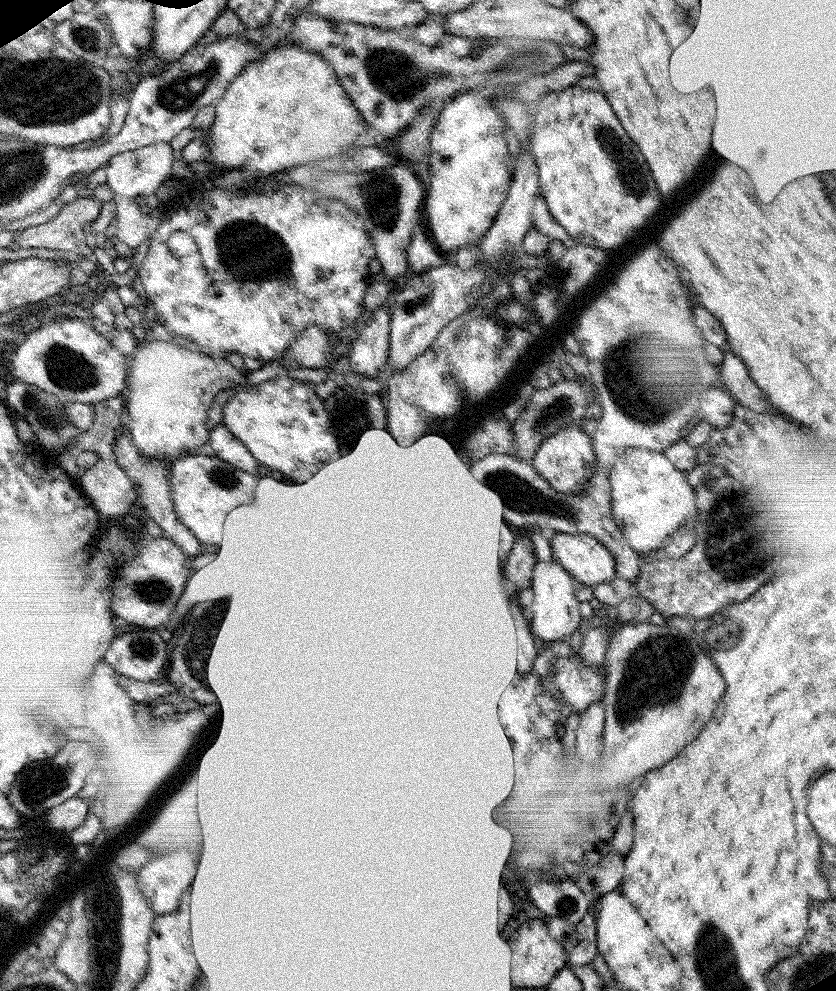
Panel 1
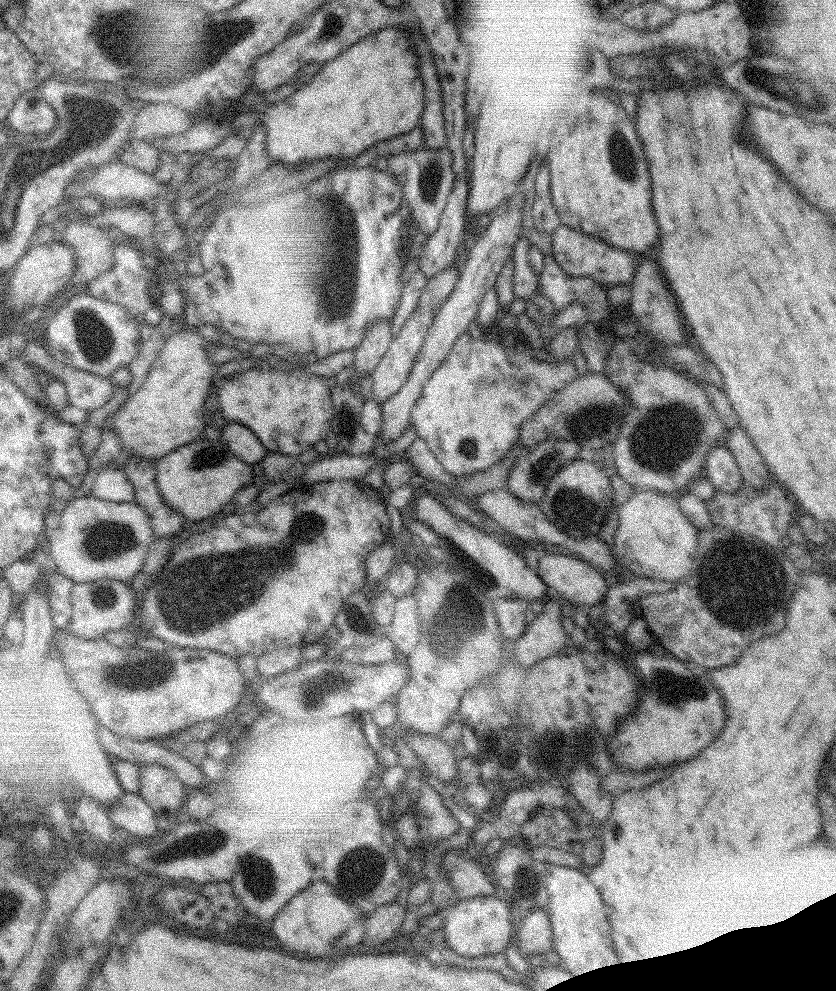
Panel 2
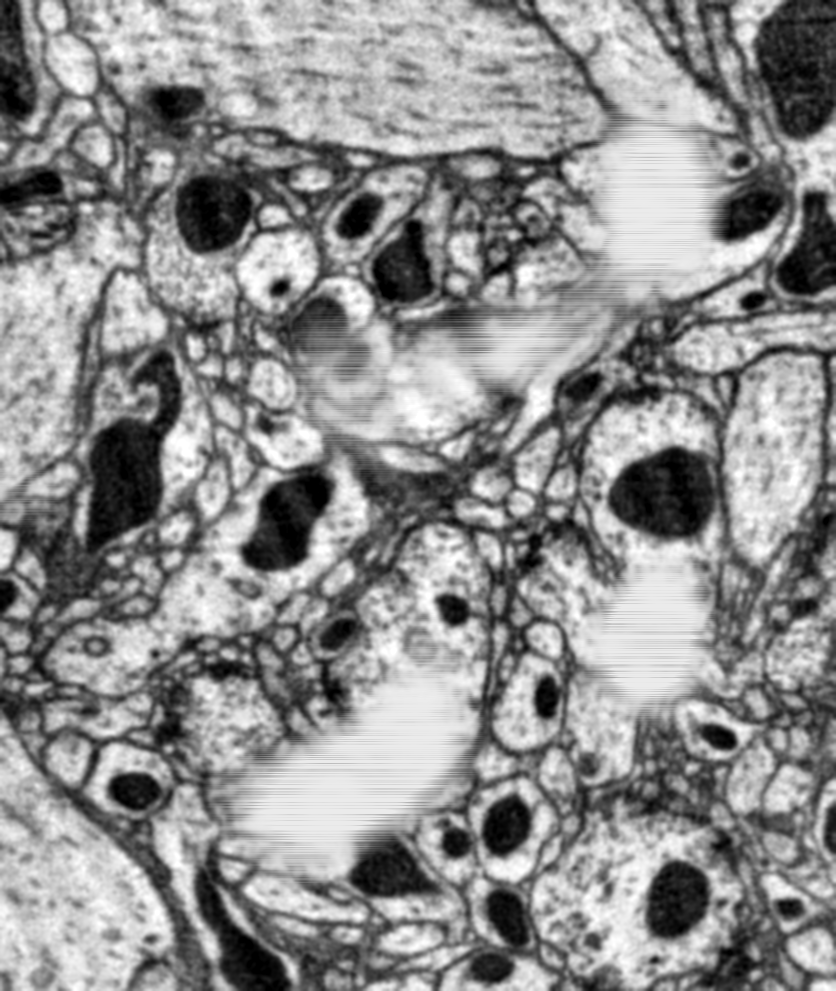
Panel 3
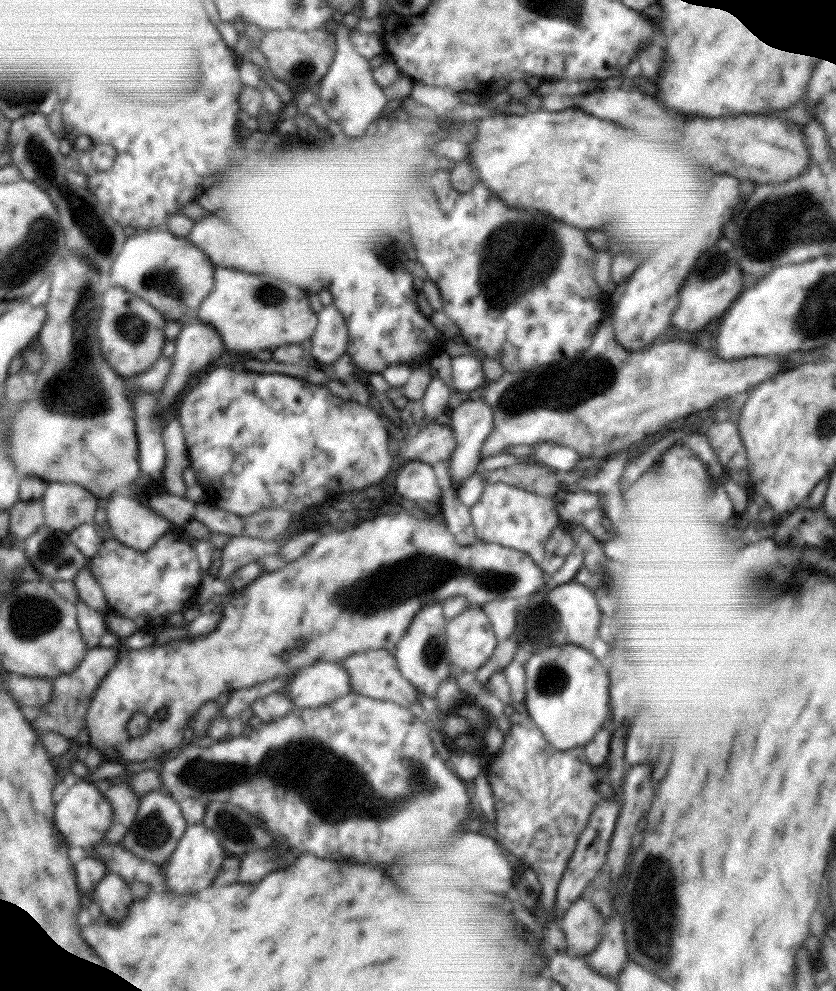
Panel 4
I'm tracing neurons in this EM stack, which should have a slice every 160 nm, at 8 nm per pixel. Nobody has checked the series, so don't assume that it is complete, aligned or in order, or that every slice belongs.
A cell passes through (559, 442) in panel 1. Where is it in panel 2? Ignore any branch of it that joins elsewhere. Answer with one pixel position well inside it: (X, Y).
(577, 498)

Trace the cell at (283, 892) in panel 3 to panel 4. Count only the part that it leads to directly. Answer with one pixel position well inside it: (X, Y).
(0, 480)

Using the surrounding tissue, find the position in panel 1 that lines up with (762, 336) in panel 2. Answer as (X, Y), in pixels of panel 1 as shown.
(736, 270)

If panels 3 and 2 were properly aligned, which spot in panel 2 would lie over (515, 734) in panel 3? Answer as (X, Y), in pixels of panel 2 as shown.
(174, 512)

